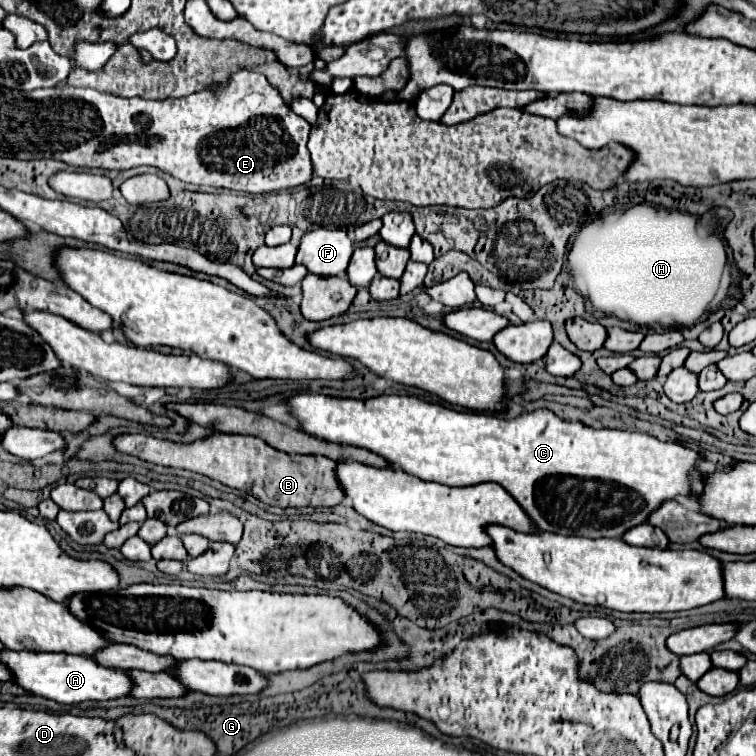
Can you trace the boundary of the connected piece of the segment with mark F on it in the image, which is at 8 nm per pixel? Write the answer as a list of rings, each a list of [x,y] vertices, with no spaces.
[[[318,228],[306,232],[300,240],[296,264],[304,264],[316,276],[342,276],[346,274],[352,252],[354,244],[344,230]]]

